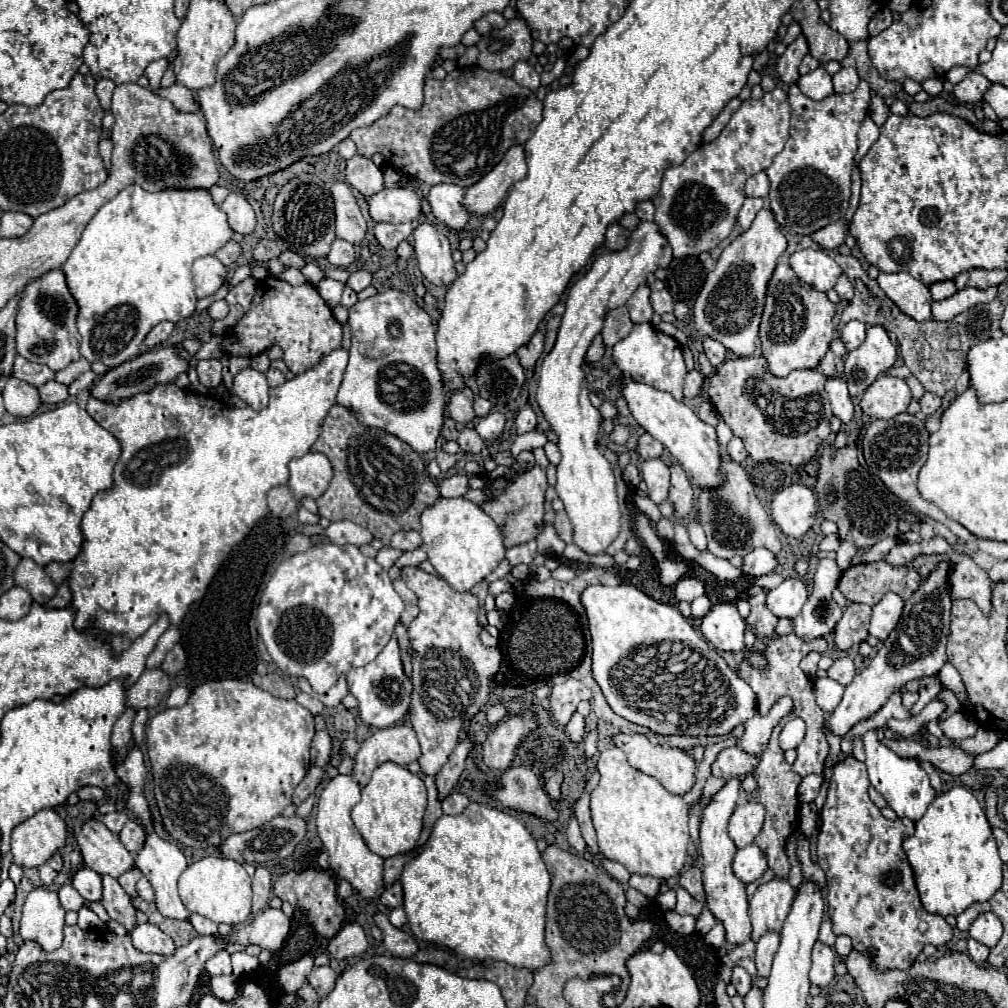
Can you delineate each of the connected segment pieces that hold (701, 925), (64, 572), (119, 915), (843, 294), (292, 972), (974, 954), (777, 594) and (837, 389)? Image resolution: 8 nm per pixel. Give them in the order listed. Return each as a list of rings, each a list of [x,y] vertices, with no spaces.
[[[710,910],[702,912],[702,916],[696,920],[696,932],[700,932],[702,936],[704,936],[704,934],[708,934],[714,926],[716,926],[716,918],[712,916],[712,912],[710,912]]]
[[[52,562],[52,564],[46,566],[46,572],[48,572],[48,576],[50,576],[56,584],[62,584],[62,582],[68,578],[72,566],[74,566],[72,562],[66,562],[66,564],[62,564],[62,562]]]
[[[102,876],[104,880],[104,896],[102,896],[102,904],[108,912],[108,916],[116,922],[120,922],[128,932],[134,930],[136,926],[136,908],[132,906],[130,896],[122,890],[122,886],[118,884],[116,878],[112,876]]]
[[[844,274],[838,278],[838,282],[836,282],[834,290],[836,290],[836,292],[838,292],[838,296],[840,296],[842,300],[846,300],[846,302],[854,298],[854,286],[850,284],[850,280],[848,280]]]
[[[302,956],[296,962],[284,964],[278,970],[278,982],[286,992],[296,992],[300,986],[304,986],[308,982],[308,974],[314,966],[314,960],[310,956]]]
[[[968,940],[968,954],[970,954],[970,958],[976,962],[976,964],[984,964],[986,960],[988,960],[988,948],[984,946],[984,944],[978,944],[976,940]]]
[[[790,576],[778,588],[768,592],[766,604],[778,618],[794,618],[802,610],[806,598],[808,590],[804,580],[800,576]]]
[[[830,376],[826,380],[824,388],[826,388],[834,416],[838,416],[842,422],[850,422],[854,418],[854,406],[852,406],[852,400],[848,396],[846,382],[838,376]]]

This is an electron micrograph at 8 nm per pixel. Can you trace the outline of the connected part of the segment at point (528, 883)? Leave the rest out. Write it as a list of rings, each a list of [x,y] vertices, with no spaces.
[[[470,802],[462,814],[438,818],[422,854],[406,864],[400,882],[404,886],[408,924],[418,940],[452,948],[462,958],[500,960],[514,968],[528,968],[530,972],[552,962],[544,942],[550,874],[536,848],[536,840],[514,816],[486,804]]]

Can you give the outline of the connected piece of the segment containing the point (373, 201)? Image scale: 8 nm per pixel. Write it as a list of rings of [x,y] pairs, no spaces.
[[[384,188],[376,196],[368,198],[370,216],[374,222],[412,222],[420,216],[420,196],[414,188]]]

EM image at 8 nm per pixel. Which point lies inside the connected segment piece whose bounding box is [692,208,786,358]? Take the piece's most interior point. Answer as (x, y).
(728, 308)

